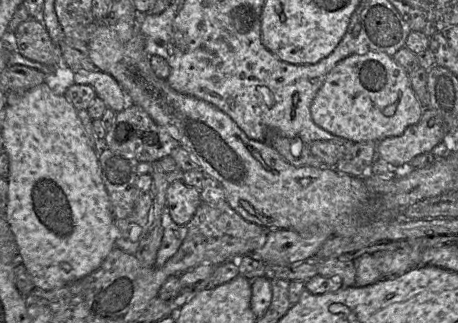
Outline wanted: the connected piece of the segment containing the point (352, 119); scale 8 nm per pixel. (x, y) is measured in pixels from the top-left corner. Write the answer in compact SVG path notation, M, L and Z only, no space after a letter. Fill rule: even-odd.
M380 52L352 54L327 74L310 107L313 122L323 130L341 137L353 144L359 142L379 142L388 137L401 135L405 129L418 123L424 108L419 103L406 72L391 56ZM396 104L393 116L386 117L383 109Z

